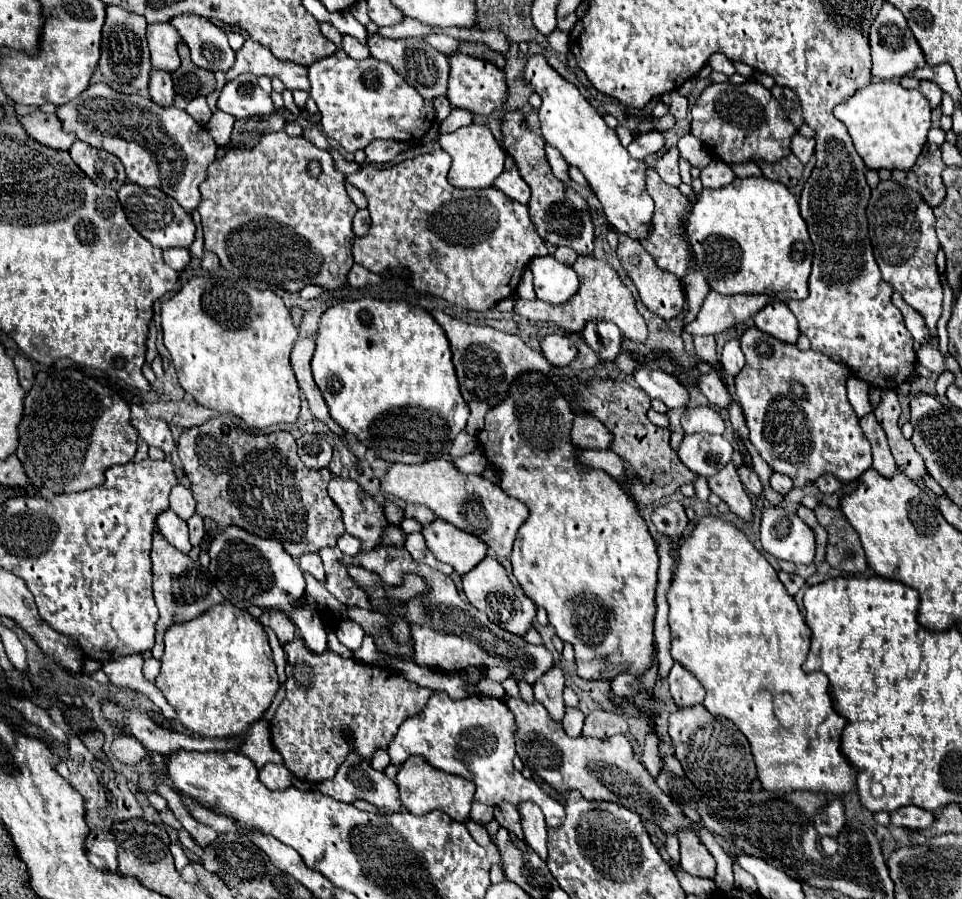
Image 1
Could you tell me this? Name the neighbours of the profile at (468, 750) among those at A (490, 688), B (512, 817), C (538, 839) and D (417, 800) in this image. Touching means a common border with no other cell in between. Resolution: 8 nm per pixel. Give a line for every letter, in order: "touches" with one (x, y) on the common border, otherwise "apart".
A: touches (491, 696)
B: touches (506, 802)
C: touches (539, 808)
D: touches (442, 770)

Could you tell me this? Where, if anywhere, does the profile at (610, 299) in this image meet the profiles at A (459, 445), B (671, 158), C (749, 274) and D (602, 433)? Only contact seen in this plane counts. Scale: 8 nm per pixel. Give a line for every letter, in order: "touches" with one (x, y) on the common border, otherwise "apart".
A: apart
B: apart
C: apart
D: apart

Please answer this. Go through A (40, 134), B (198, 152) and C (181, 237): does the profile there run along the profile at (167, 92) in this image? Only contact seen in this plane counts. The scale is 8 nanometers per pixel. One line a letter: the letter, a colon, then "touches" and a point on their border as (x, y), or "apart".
A: apart
B: touches (156, 102)
C: apart

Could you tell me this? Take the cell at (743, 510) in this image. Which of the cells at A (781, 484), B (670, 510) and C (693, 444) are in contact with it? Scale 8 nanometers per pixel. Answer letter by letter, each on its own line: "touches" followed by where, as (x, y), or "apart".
A: apart
B: apart
C: touches (719, 471)

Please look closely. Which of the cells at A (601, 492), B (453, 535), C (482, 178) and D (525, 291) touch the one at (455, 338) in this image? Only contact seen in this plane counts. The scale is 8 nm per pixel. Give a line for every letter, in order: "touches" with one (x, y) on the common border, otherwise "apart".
A: touches (506, 393)
B: apart
C: apart
D: apart

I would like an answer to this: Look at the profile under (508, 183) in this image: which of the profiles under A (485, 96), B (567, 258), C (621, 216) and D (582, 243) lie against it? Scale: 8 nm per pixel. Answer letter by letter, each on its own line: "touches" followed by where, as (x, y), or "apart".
A: apart
B: apart
C: apart
D: touches (525, 182)

